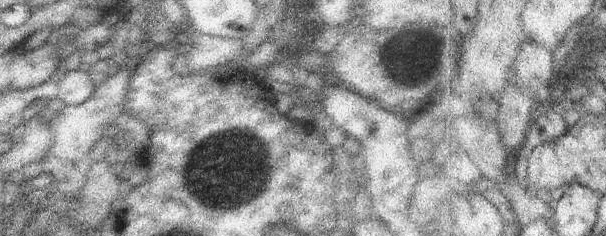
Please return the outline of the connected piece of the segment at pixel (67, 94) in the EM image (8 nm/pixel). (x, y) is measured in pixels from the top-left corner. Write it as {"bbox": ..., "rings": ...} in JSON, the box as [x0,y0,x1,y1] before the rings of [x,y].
{"bbox":[58,67,96,106],"rings":[[[86,67],[78,70],[69,69],[59,83],[58,98],[64,103],[64,106],[77,106],[88,101],[96,89]]]}

